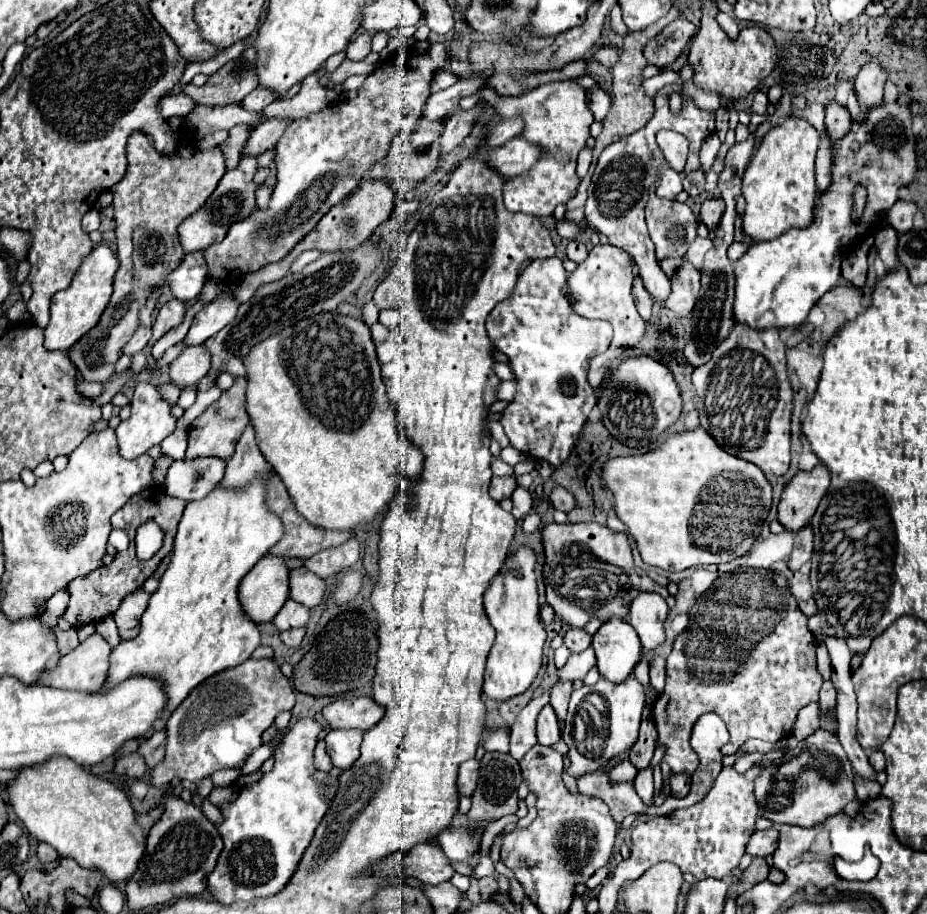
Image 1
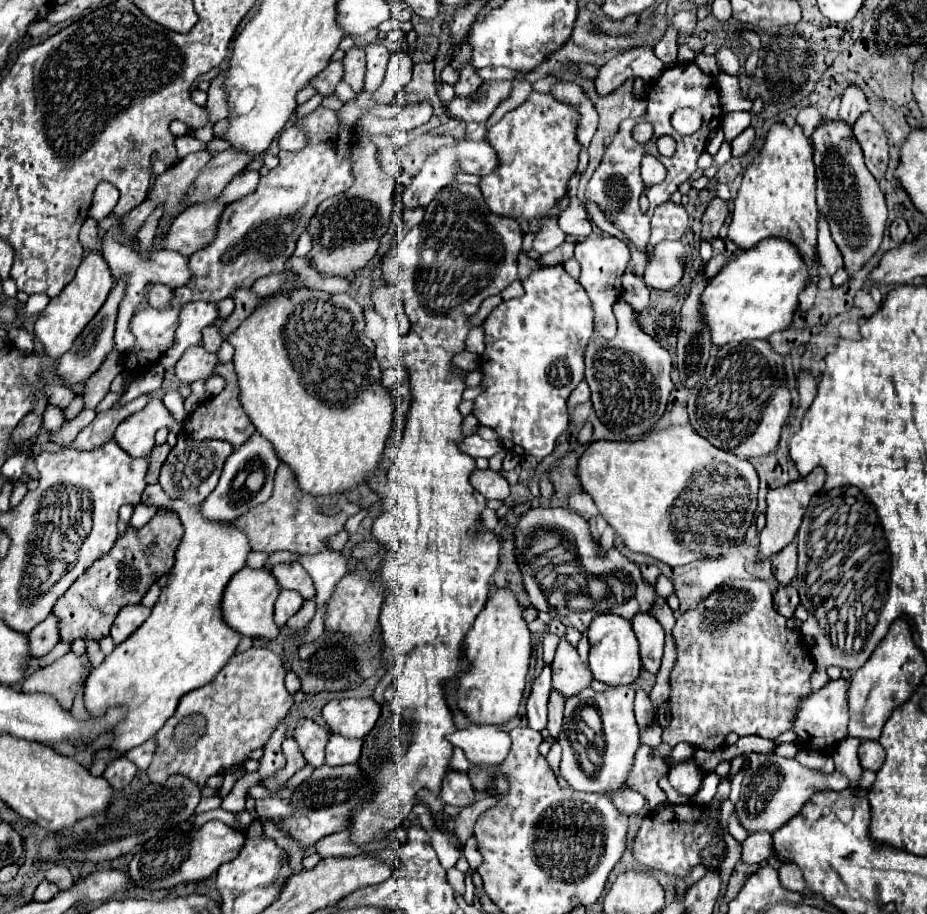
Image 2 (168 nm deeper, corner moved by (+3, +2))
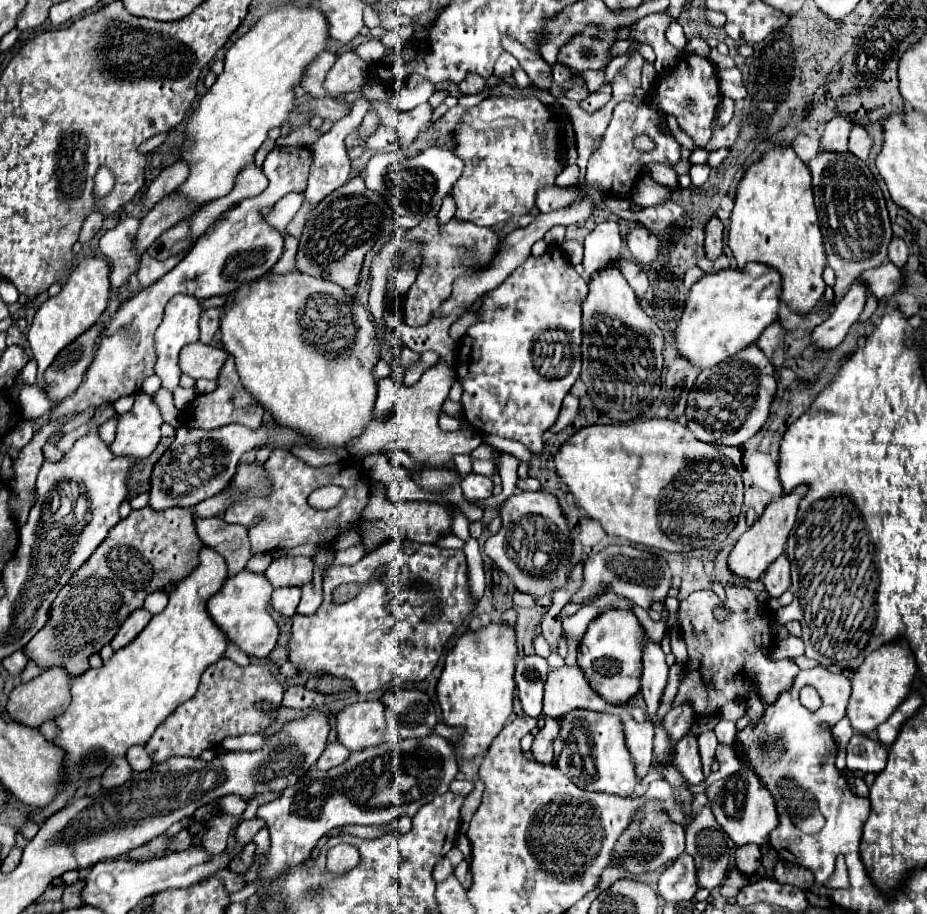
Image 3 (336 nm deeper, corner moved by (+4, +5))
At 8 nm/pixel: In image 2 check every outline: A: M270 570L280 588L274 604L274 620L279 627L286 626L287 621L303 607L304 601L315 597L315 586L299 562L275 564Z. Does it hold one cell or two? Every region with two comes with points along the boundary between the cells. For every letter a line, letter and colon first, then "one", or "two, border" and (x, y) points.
A: two, border (280, 590), (294, 590), (304, 600)

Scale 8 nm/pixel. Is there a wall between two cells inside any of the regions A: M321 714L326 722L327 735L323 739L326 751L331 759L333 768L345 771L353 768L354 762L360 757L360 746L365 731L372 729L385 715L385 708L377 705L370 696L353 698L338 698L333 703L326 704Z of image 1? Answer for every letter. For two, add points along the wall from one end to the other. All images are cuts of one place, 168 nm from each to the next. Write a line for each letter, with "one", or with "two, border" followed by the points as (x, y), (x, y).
A: two, border (328, 729), (357, 728), (363, 732)

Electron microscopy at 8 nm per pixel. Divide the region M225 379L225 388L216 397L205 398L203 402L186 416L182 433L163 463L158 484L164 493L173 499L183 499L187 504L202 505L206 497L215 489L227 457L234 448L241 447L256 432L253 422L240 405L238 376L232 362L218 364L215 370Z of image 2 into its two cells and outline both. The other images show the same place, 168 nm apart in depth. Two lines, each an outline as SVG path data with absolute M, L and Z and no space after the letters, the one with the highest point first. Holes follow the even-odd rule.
M226 362L224 364L218 364L215 371L220 377L225 379L225 388L216 397L205 398L205 400L199 403L193 410L193 413L186 416L186 420L184 420L182 424L182 433L185 434L186 437L191 437L191 439L214 439L227 442L234 448L239 448L241 444L247 441L248 437L251 437L251 435L256 432L256 429L251 419L249 419L249 416L245 414L242 405L240 405L240 388L233 363Z
M178 435L176 444L163 463L158 484L164 493L173 499L183 499L187 504L202 505L206 497L215 489L227 457L231 456L234 447L227 442L214 439L196 440Z

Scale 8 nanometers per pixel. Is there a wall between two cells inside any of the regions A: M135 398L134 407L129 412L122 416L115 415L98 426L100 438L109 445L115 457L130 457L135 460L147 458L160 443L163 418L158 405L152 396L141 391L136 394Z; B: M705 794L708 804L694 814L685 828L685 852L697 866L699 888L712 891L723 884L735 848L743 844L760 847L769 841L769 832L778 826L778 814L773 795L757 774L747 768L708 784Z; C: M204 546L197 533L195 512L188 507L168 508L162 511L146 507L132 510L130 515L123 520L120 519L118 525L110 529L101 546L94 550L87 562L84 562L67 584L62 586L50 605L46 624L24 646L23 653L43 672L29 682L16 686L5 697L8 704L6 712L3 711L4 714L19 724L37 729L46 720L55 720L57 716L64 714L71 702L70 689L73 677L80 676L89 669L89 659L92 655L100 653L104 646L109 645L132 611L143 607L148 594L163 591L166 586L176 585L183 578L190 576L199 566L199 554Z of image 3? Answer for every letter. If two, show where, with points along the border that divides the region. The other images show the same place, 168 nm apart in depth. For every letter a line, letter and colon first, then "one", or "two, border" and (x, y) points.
A: two, border (117, 415), (114, 438), (108, 444)
B: two, border (707, 805), (715, 821), (737, 846)
C: two, border (42, 670), (49, 666), (60, 666), (72, 677)

